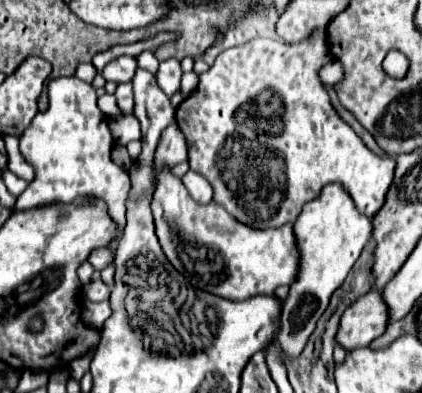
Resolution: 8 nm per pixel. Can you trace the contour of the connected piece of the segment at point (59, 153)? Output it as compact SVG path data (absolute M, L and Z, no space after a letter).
M60 76L60 78L50 80L50 82L48 82L48 110L36 114L36 120L32 120L28 132L24 132L24 136L20 138L20 152L22 152L22 156L26 158L26 162L34 168L36 176L34 176L34 180L30 182L30 186L18 196L16 208L18 208L18 210L32 210L32 208L38 208L38 206L50 206L50 204L56 204L56 202L68 204L68 202L72 202L72 200L76 200L76 198L80 198L80 196L86 196L86 198L100 198L100 200L106 202L106 206L108 206L108 214L110 214L112 220L116 222L116 236L118 236L118 240L120 240L120 236L124 234L124 226L126 226L126 200L128 200L128 194L130 194L132 184L130 184L128 170L124 170L124 168L120 168L118 164L112 162L112 158L110 158L112 148L114 148L114 138L112 138L112 134L110 134L110 126L108 126L108 122L106 122L106 114L102 114L100 108L98 108L98 104L96 104L96 92L94 92L94 88L92 88L88 82L82 82L82 80L76 78L76 76Z

